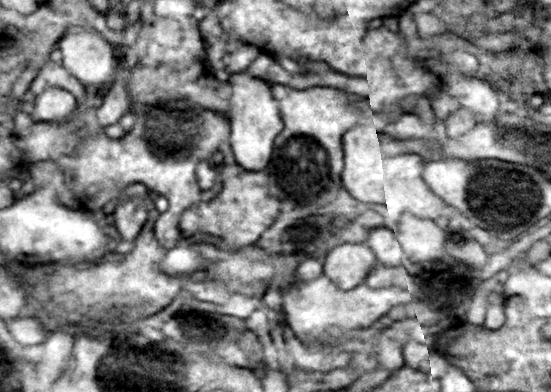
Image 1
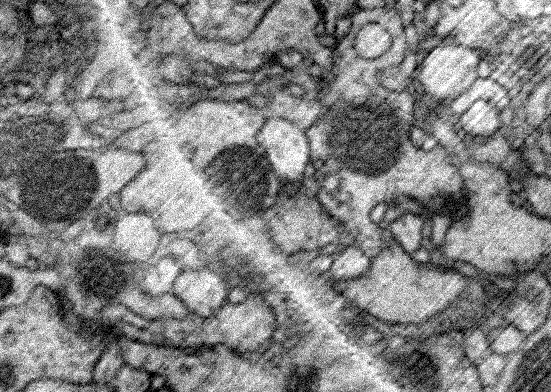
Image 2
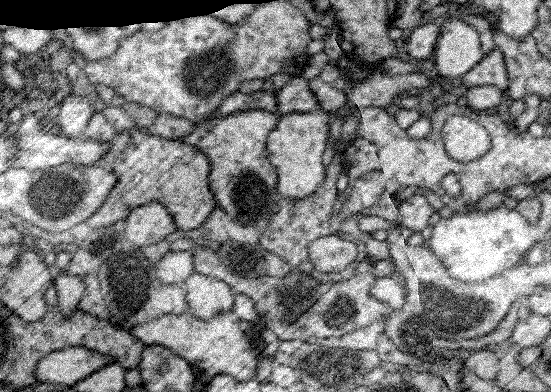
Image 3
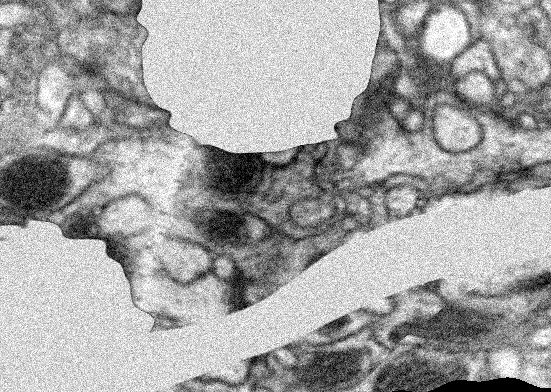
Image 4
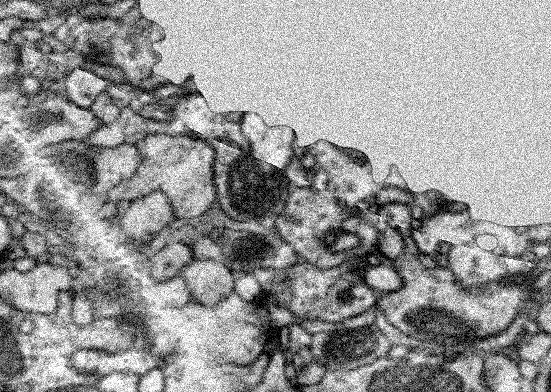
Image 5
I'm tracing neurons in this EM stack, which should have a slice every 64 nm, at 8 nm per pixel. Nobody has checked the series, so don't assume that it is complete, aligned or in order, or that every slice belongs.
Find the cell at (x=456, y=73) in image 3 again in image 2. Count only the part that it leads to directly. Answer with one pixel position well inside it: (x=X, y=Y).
(x=447, y=73)

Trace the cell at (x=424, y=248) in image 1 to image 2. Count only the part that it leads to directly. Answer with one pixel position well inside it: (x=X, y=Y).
(x=135, y=239)

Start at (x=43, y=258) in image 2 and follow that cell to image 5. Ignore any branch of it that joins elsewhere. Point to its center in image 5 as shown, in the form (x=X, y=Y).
(x=35, y=245)

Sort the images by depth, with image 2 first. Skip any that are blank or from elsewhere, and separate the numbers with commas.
2, 1, 5, 4, 3

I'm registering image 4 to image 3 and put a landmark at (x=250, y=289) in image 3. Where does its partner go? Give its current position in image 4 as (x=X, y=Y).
(x=230, y=252)

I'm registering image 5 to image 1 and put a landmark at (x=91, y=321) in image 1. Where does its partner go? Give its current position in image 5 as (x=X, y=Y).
(x=465, y=338)

